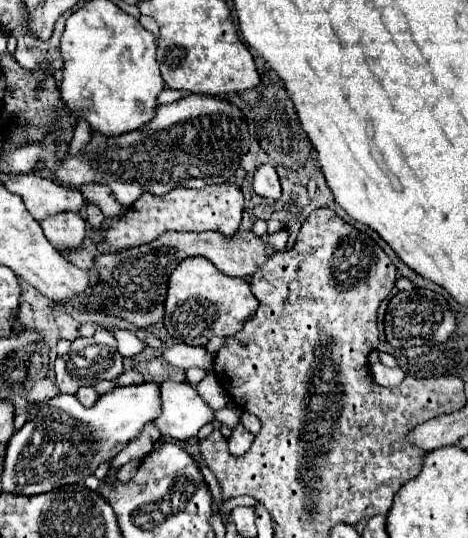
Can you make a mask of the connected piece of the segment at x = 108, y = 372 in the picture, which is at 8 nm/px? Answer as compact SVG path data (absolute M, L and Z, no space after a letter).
M100 329L92 337L80 337L72 343L70 353L56 359L56 383L62 393L76 393L82 385L94 385L100 379L114 381L122 373L122 355L116 349L116 339Z

